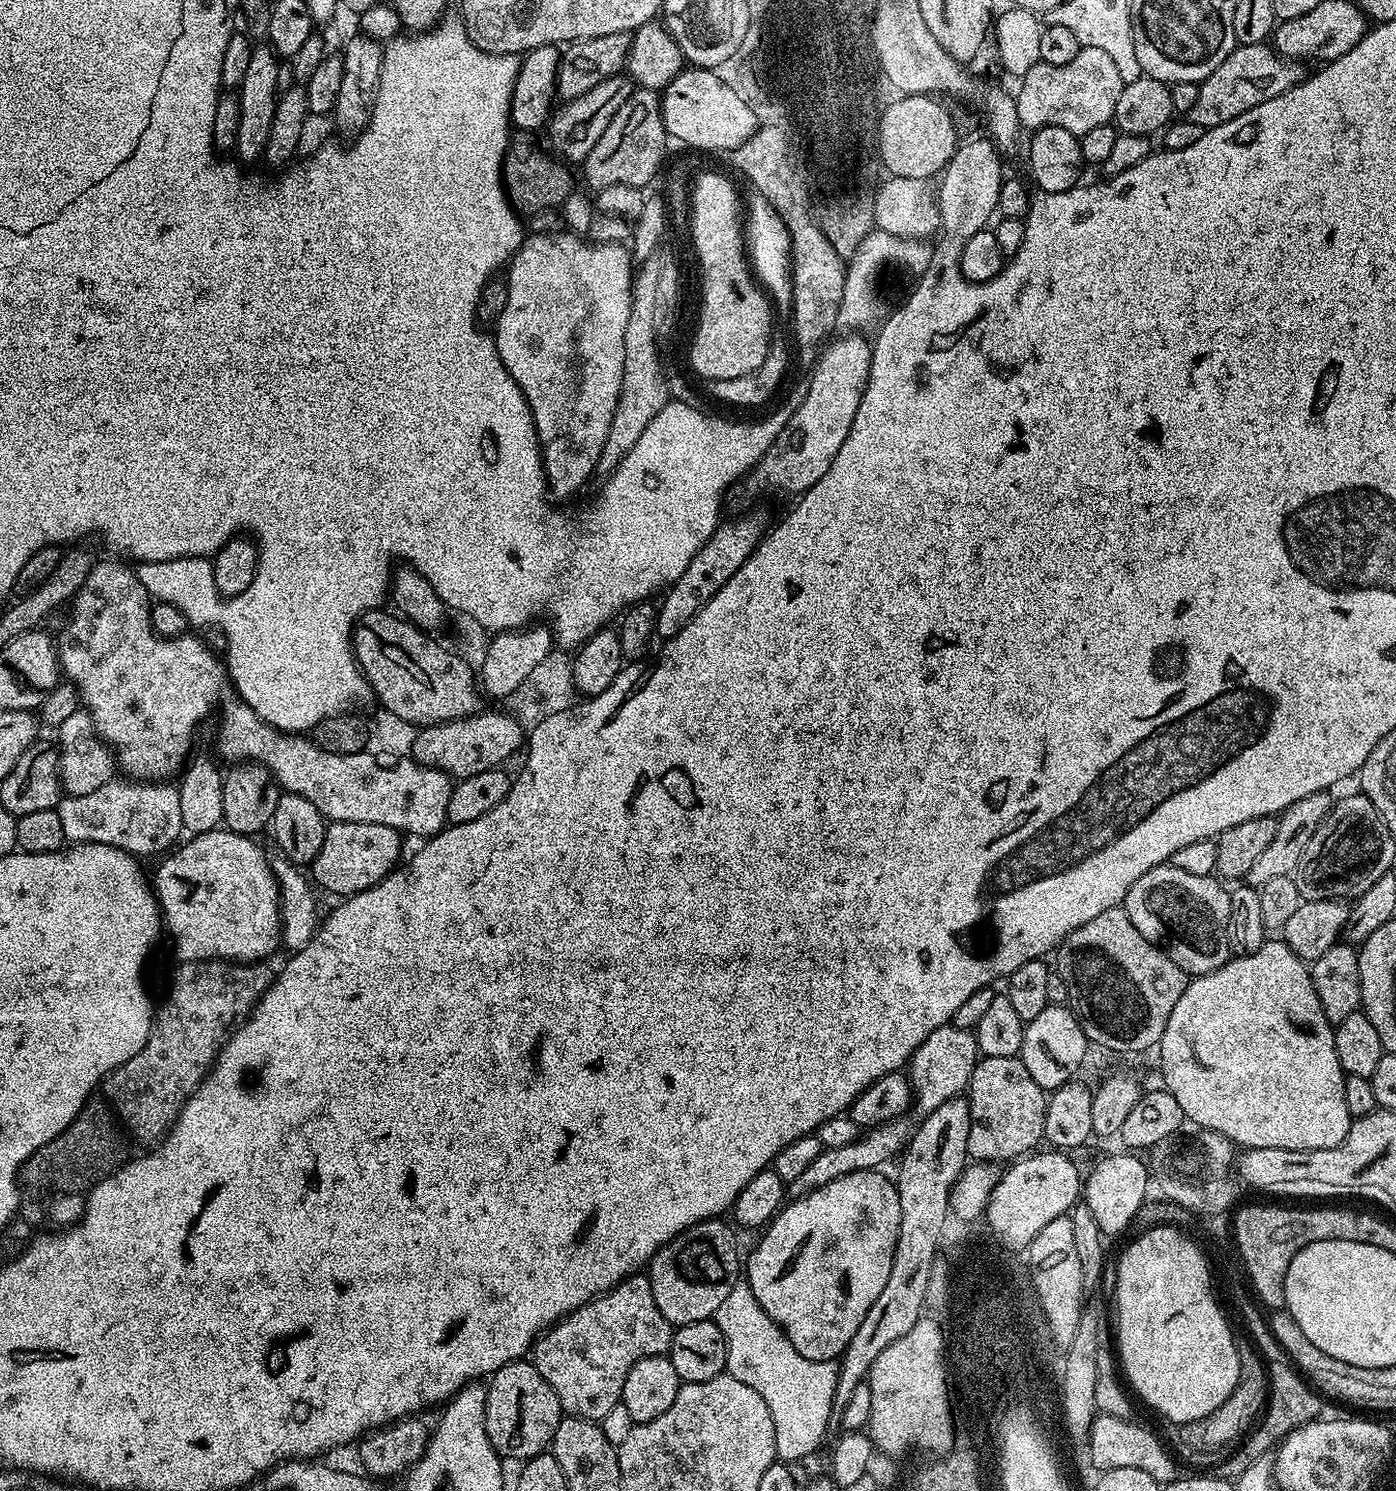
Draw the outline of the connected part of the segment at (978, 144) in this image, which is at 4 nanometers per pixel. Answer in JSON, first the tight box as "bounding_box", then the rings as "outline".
{"bounding_box":[937,136,1004,249],"outline":[[[982,136],[972,141],[969,146],[959,145],[952,155],[948,167],[941,175],[941,184],[937,187],[937,200],[941,217],[956,216],[956,241],[957,249],[966,246],[966,242],[974,234],[983,231],[990,216],[995,215],[998,193],[1004,181],[1002,174],[1002,156],[999,149],[991,139]]]}

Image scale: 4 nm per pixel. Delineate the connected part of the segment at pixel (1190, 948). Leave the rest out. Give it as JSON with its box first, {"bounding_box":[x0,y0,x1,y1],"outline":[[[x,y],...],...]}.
{"bounding_box":[1122,862,1230,976],"outline":[[[1171,862],[1159,864],[1130,886],[1122,907],[1130,922],[1138,926],[1142,938],[1162,945],[1168,957],[1185,974],[1201,976],[1218,970],[1230,959],[1226,938],[1230,892],[1223,886],[1215,875],[1186,874],[1186,870],[1178,870]]]}

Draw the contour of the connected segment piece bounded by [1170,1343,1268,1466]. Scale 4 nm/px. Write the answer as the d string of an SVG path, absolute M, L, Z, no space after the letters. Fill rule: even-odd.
M1241 1343L1240 1349L1240 1377L1226 1402L1218 1406L1206 1418L1175 1425L1171 1430L1172 1444L1170 1448L1179 1459L1188 1464L1209 1464L1215 1466L1227 1456L1232 1455L1233 1446L1239 1445L1247 1437L1263 1413L1268 1398L1268 1378L1265 1361L1256 1357L1256 1352L1250 1345ZM1180 1456L1181 1458L1180 1458Z

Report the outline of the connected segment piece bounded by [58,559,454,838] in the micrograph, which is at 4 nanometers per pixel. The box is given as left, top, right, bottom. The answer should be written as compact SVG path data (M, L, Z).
M119 559L116 560L104 560L101 564L100 561L93 563L90 574L86 574L86 582L82 582L82 586L76 592L75 599L71 601L70 609L72 608L72 617L69 618L68 625L61 630L60 636L58 635L58 651L60 653L61 673L76 688L76 692L80 695L80 704L86 709L88 715L92 717L97 736L112 749L119 771L121 773L125 772L123 774L125 777L131 778L133 781L167 781L169 778L172 778L170 776L174 775L173 777L175 777L185 767L186 761L189 759L188 751L192 748L192 739L196 736L196 727L211 714L212 707L215 704L220 704L220 752L228 759L228 762L255 762L266 765L272 771L272 779L280 785L284 792L296 792L302 798L306 798L306 802L311 802L324 815L325 821L381 824L382 826L390 826L401 834L409 832L412 836L424 836L420 838L434 837L446 827L448 824L450 796L454 787L454 781L451 776L446 775L442 770L434 770L433 768L422 766L411 758L401 759L391 766L386 766L390 768L383 768L385 765L366 751L359 752L358 754L346 754L345 756L342 754L330 754L326 750L319 748L315 740L309 738L307 735L279 732L277 728L270 727L266 721L258 718L258 714L254 714L254 710L250 710L250 706L246 706L244 700L241 700L236 695L232 687L232 681L228 679L228 670L225 661L221 657L219 660L198 637L159 636L156 633L156 628L152 625L152 608L150 606L152 604L150 603L148 592L143 588L139 578L136 577L135 571L131 567L128 569L126 565L119 564L119 562L124 563Z

